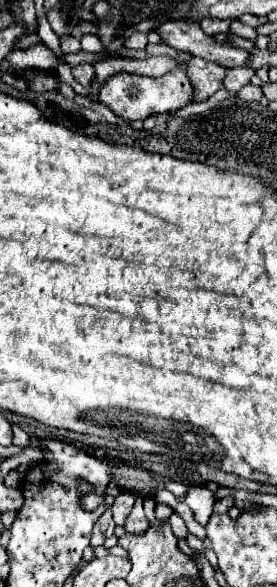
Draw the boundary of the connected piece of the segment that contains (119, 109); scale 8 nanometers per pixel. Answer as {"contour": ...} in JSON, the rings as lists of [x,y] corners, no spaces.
{"contour":[[[186,65],[174,67],[170,73],[162,77],[144,77],[136,73],[116,73],[114,77],[106,79],[106,83],[100,87],[98,99],[102,105],[106,105],[114,115],[118,115],[124,121],[144,121],[150,115],[158,113],[174,113],[182,109],[184,105],[192,103],[192,83],[186,75]]]}

